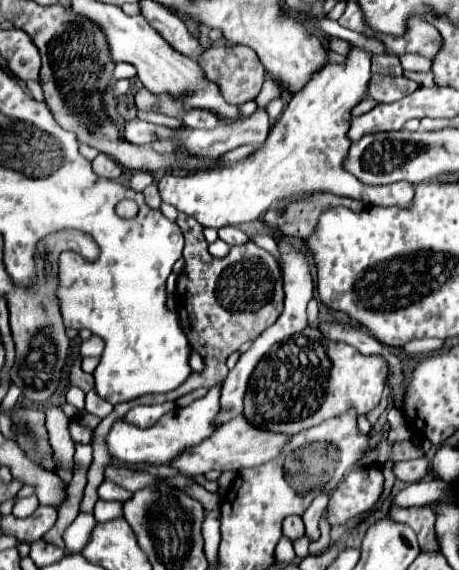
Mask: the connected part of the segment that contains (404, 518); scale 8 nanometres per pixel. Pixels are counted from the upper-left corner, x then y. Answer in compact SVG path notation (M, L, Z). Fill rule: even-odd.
M427 506L419 508L391 508L389 516L397 522L409 524L417 532L417 540L421 550L433 552L439 550L437 536L435 536L435 512Z

